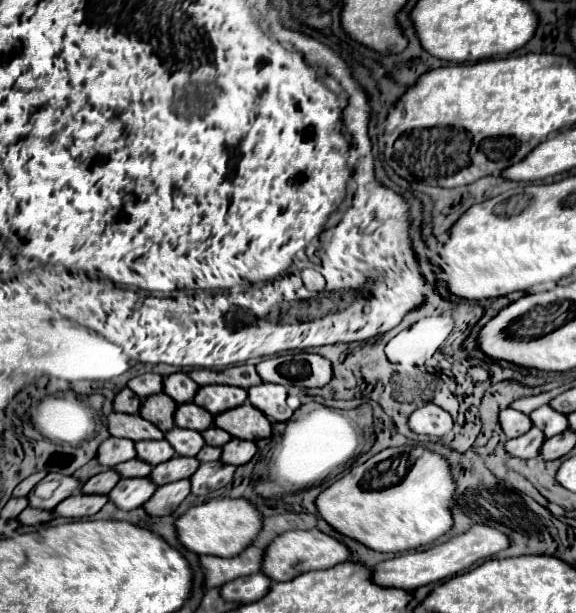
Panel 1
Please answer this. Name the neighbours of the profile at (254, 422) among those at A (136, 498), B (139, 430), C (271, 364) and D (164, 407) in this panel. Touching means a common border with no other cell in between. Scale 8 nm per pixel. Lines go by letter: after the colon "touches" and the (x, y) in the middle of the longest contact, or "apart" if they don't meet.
A: apart
B: apart
C: apart
D: apart

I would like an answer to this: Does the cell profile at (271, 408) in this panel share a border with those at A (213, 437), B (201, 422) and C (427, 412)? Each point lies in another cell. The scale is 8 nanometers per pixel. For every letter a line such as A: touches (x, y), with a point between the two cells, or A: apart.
A: apart
B: apart
C: apart

